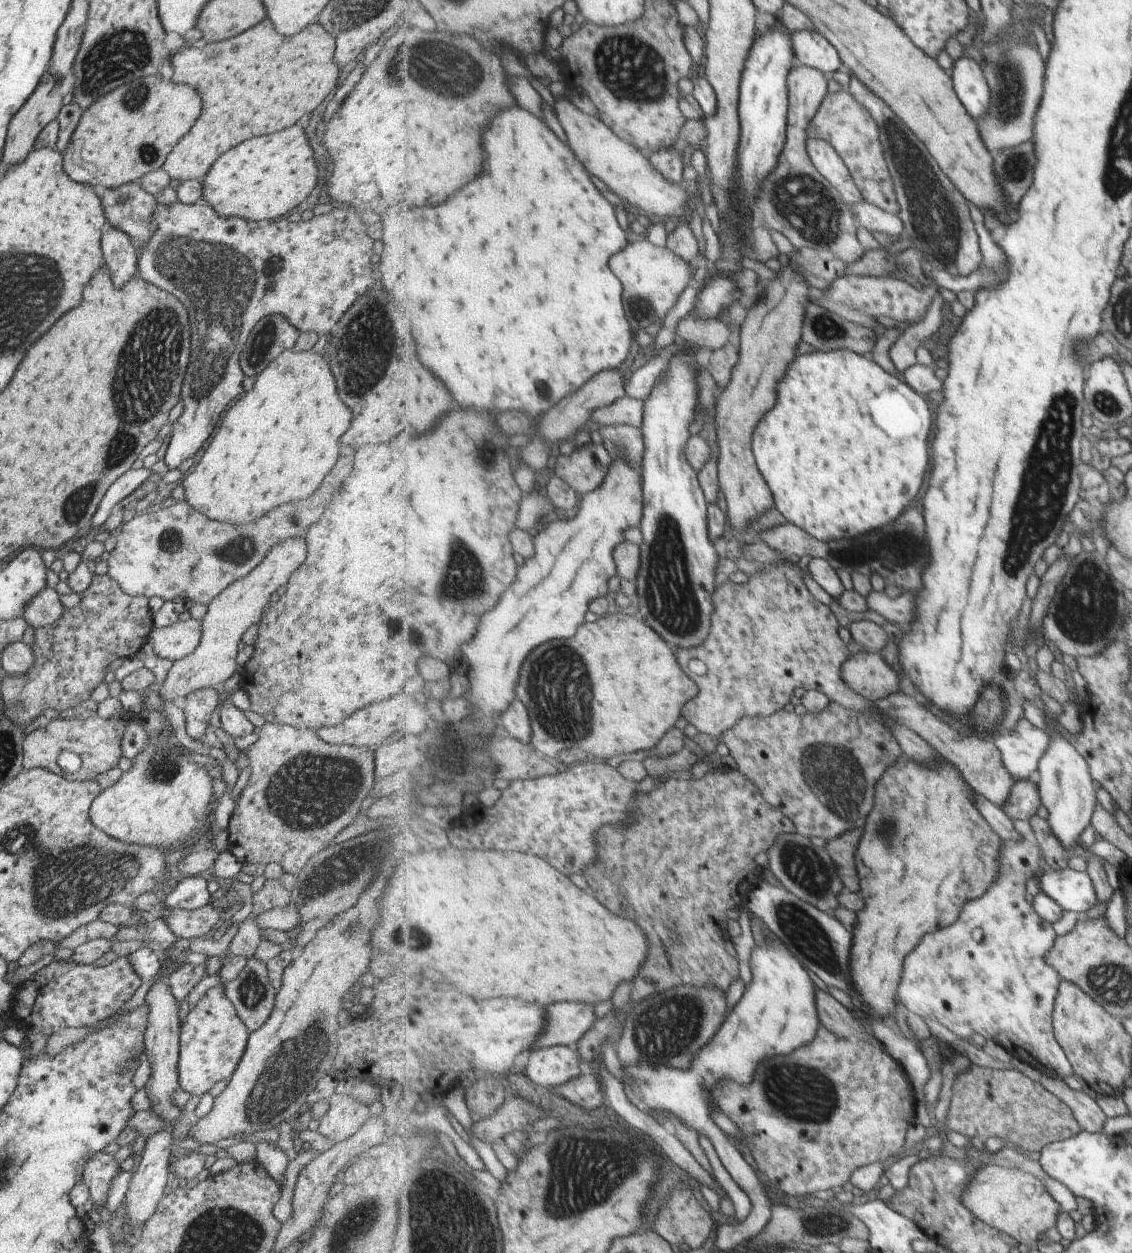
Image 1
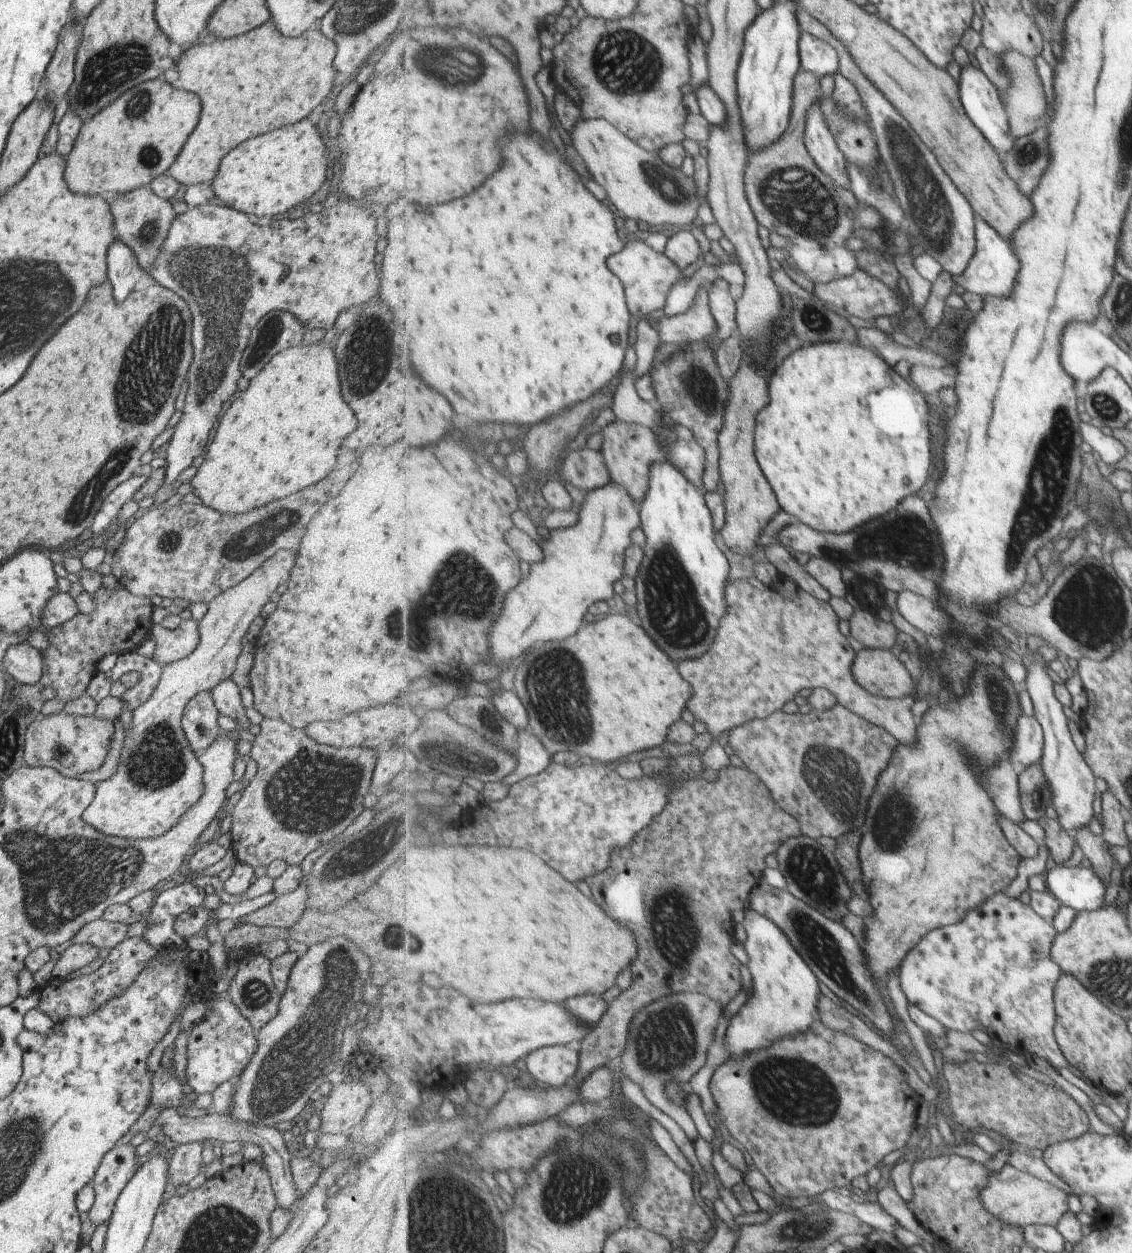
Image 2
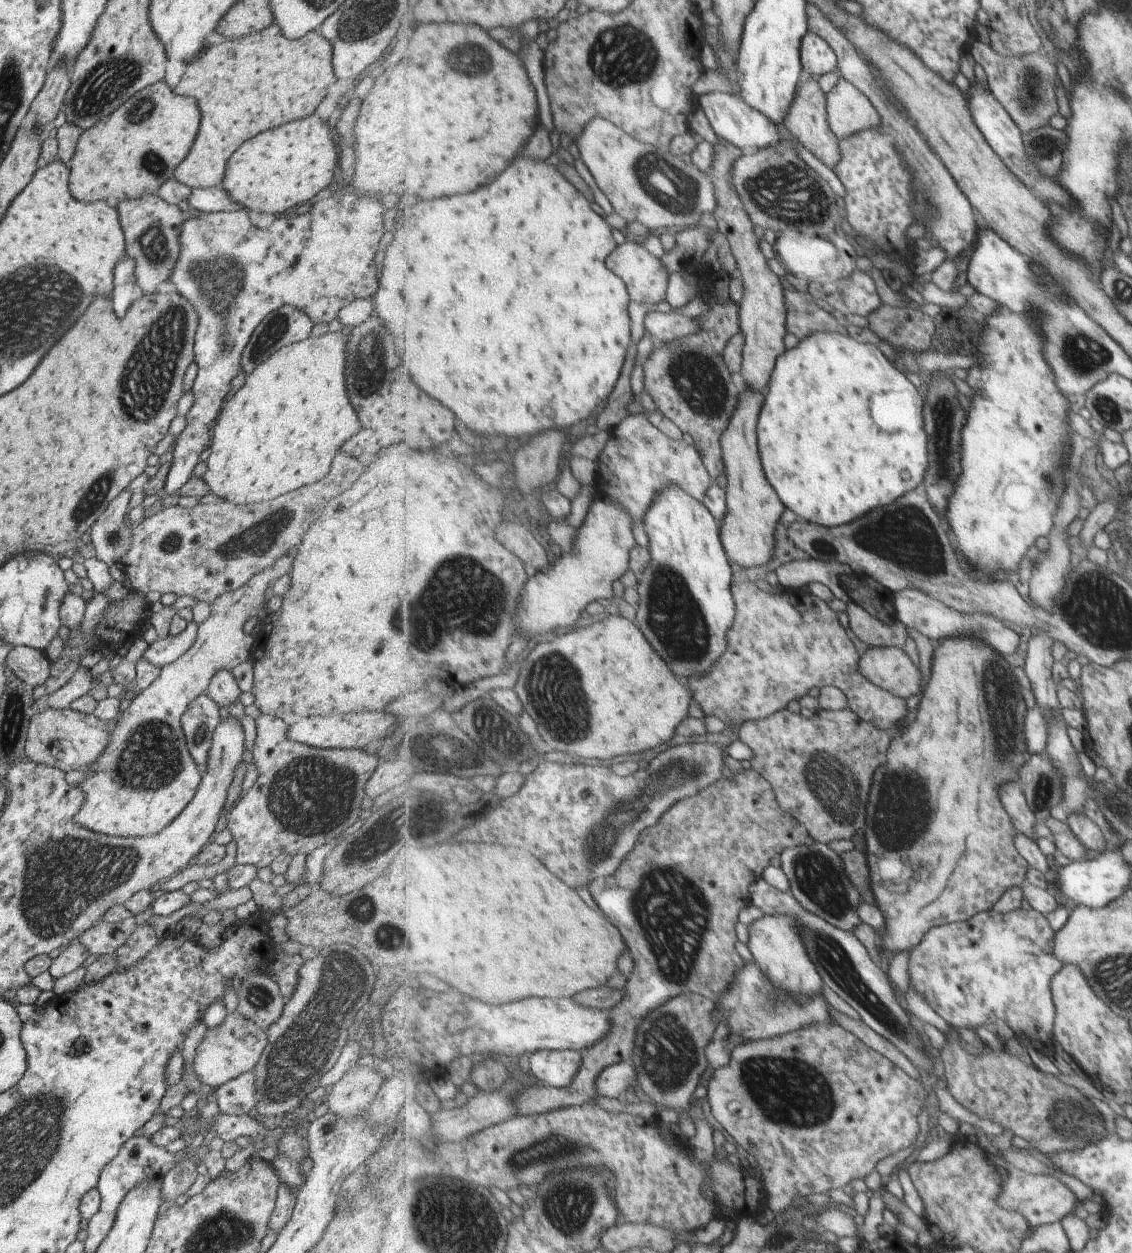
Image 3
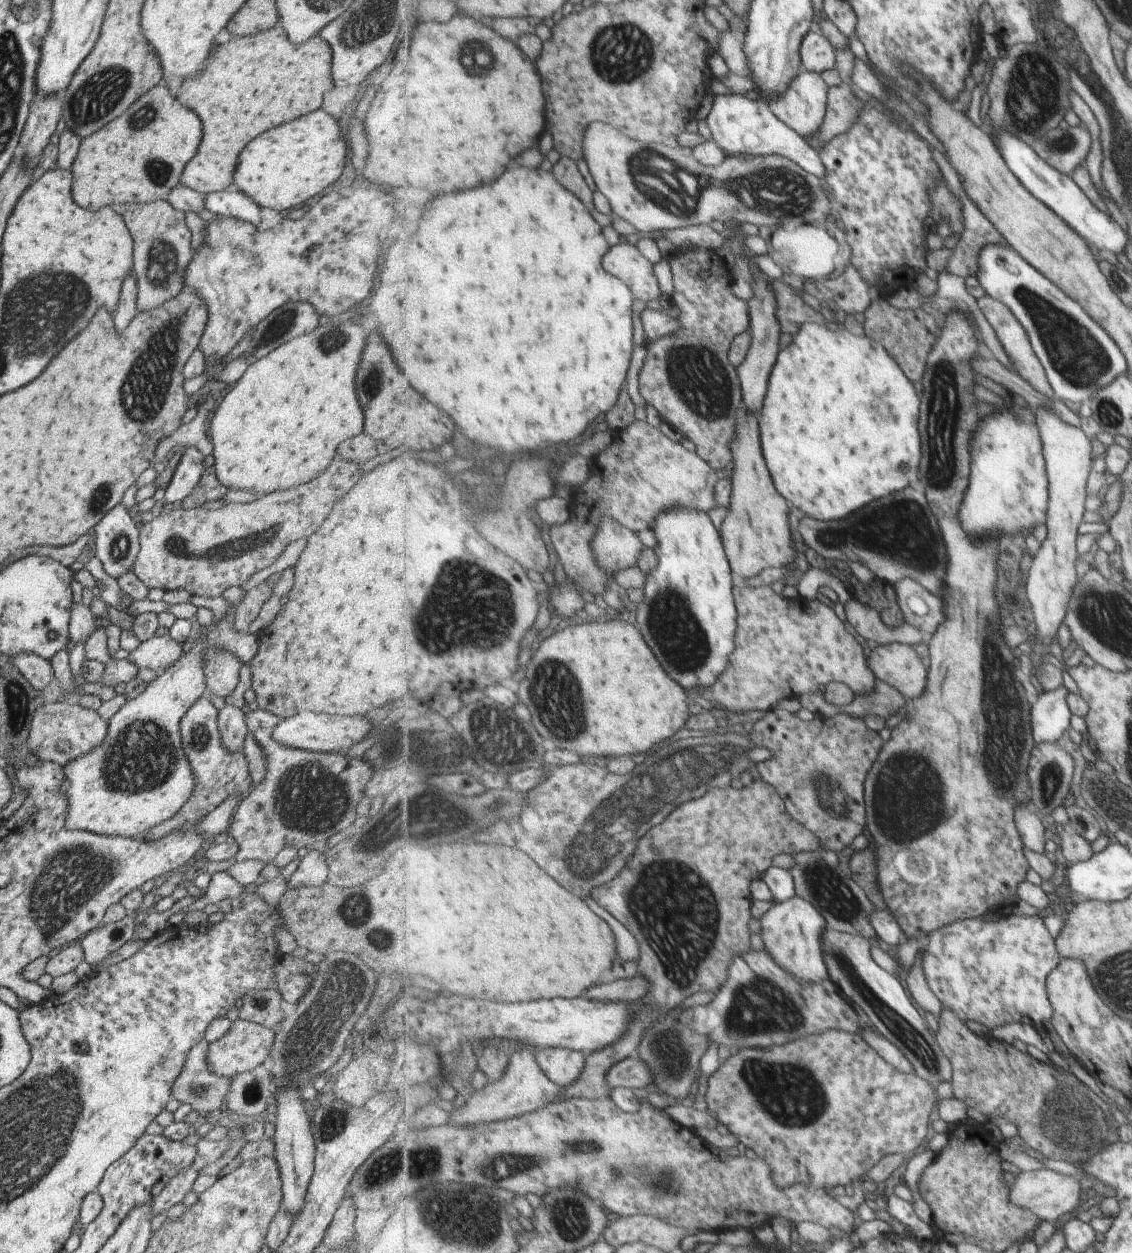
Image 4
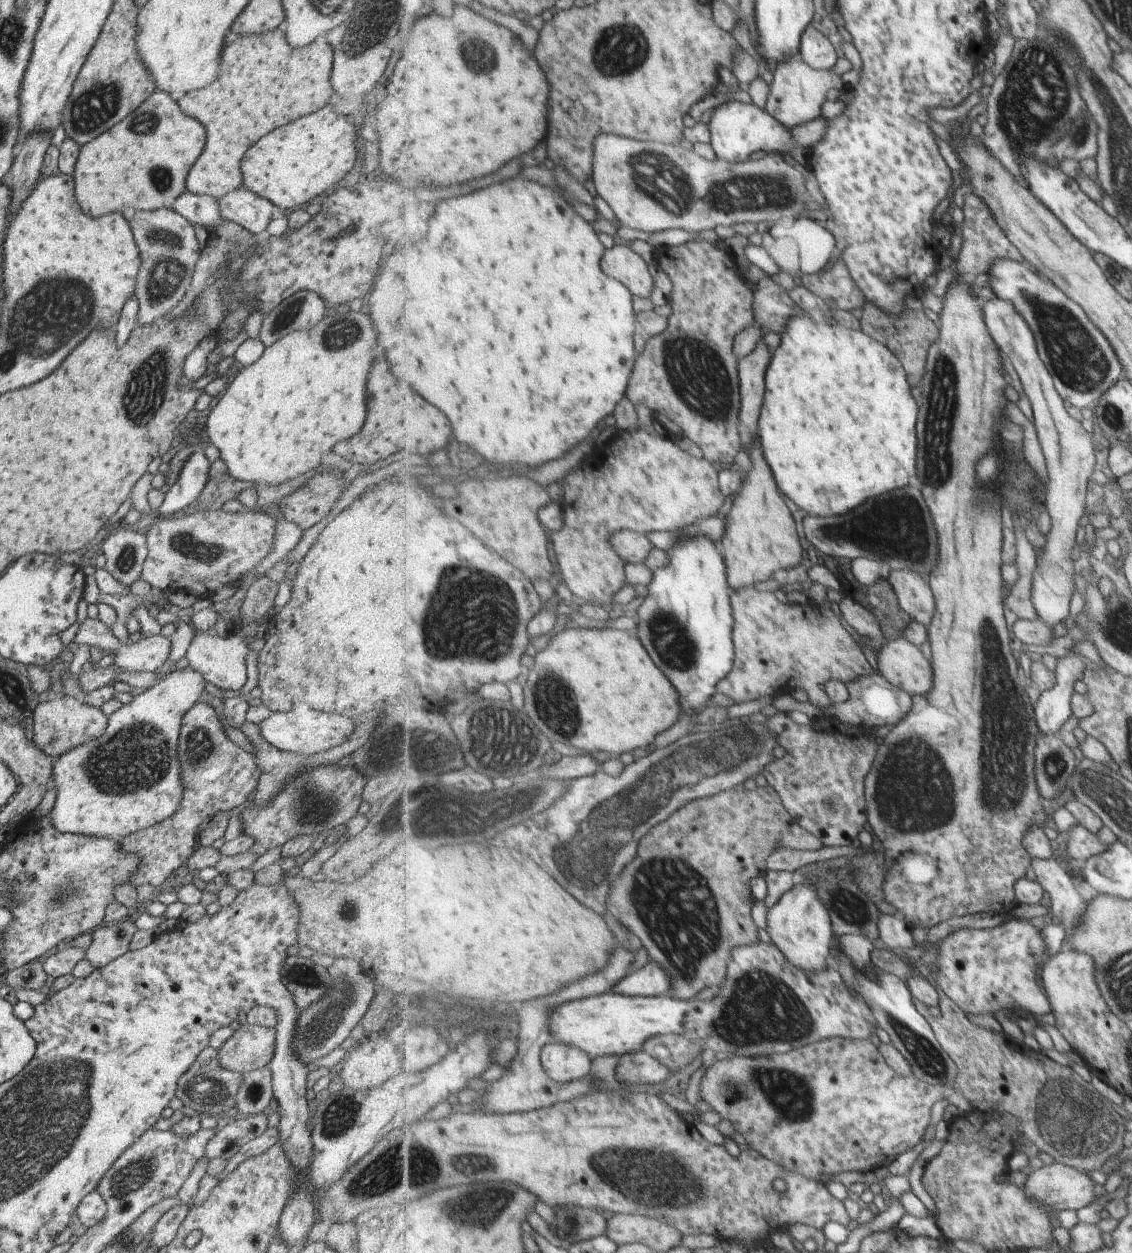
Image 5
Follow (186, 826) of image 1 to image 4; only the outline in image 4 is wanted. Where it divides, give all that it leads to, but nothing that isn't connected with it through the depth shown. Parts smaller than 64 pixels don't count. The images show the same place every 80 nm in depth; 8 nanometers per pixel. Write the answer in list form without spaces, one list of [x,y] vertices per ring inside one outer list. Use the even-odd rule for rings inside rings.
[[[231,586],[221,592],[221,596],[231,610],[218,622],[212,621],[196,632],[196,640],[187,652],[165,667],[161,674],[147,683],[142,692],[123,703],[123,706],[107,720],[108,727],[105,738],[95,749],[81,755],[62,768],[64,779],[68,778],[66,801],[68,810],[64,818],[64,827],[72,831],[85,831],[98,835],[112,837],[137,838],[145,835],[154,826],[171,818],[185,804],[193,792],[195,782],[192,768],[182,751],[180,739],[180,718],[185,711],[206,691],[204,679],[204,657],[210,649],[227,651],[241,664],[249,664],[257,652],[258,642],[256,635],[240,633],[233,629],[233,614],[235,607],[243,598],[245,592],[239,586]]]

